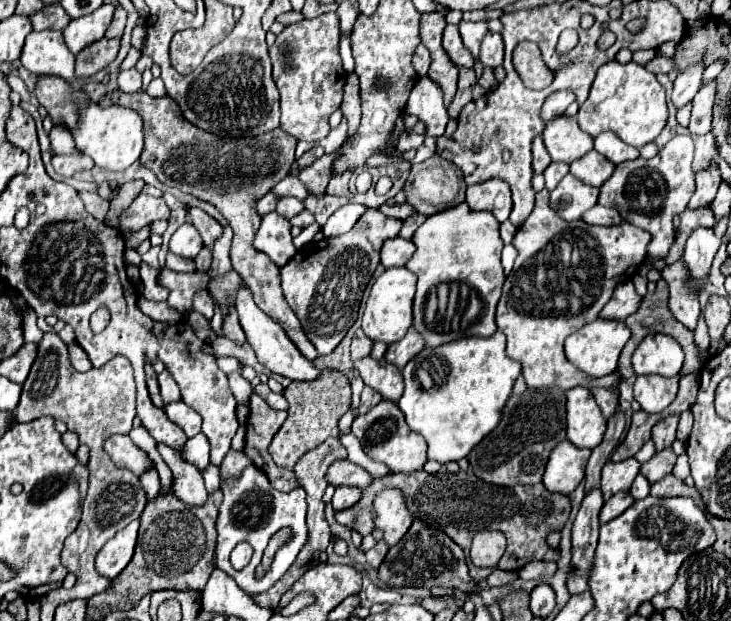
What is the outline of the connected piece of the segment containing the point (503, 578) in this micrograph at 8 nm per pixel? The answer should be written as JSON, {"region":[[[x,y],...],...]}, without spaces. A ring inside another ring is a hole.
{"region":[[[496,568],[486,580],[488,580],[488,586],[506,586],[506,584],[512,584],[516,578],[518,578],[516,572],[506,572],[506,570]]]}

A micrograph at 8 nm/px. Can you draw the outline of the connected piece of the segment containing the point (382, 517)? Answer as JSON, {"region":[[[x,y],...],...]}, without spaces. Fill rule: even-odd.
{"region":[[[382,490],[374,500],[374,524],[384,532],[384,542],[394,546],[410,528],[412,518],[400,490]]]}

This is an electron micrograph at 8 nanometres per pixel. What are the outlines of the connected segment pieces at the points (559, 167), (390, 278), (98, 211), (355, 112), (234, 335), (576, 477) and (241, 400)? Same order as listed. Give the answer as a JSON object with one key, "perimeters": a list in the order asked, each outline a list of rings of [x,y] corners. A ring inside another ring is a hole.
{"perimeters":[[[[552,162],[546,170],[544,170],[544,178],[546,178],[546,188],[554,190],[558,186],[558,182],[568,174],[568,164],[560,164],[560,162]]],[[[388,268],[372,286],[370,298],[366,302],[366,310],[362,316],[362,330],[372,342],[394,344],[404,338],[408,328],[412,326],[412,298],[416,290],[416,278],[406,268]]],[[[80,192],[80,198],[82,198],[82,202],[84,202],[86,210],[88,210],[88,212],[90,212],[94,218],[104,220],[104,216],[108,214],[110,202],[102,200],[102,198],[100,198],[96,192]]],[[[352,72],[346,76],[346,86],[344,86],[344,102],[341,104],[342,114],[347,120],[348,136],[342,144],[342,148],[356,134],[362,118],[362,106],[360,106],[360,88],[358,88],[358,76]]],[[[230,308],[224,322],[222,322],[222,334],[226,338],[230,338],[234,344],[244,344],[246,338],[244,338],[244,330],[238,322],[238,316],[236,316],[236,308]]],[[[562,440],[550,454],[544,472],[544,486],[550,492],[572,494],[584,478],[584,468],[590,458],[588,448],[576,448],[572,442]]],[[[230,374],[228,380],[230,380],[230,390],[232,390],[236,402],[238,402],[238,404],[248,404],[248,400],[250,400],[250,396],[252,396],[252,386],[250,386],[250,382],[244,380],[240,374]]]]}

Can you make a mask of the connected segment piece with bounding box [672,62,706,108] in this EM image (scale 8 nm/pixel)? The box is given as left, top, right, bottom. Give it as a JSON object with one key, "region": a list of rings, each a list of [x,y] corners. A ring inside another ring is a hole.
{"region":[[[694,62],[682,74],[678,74],[678,78],[674,80],[674,90],[672,90],[672,102],[676,104],[676,108],[684,106],[686,102],[694,98],[694,94],[700,88],[704,70],[706,70],[704,62]]]}

